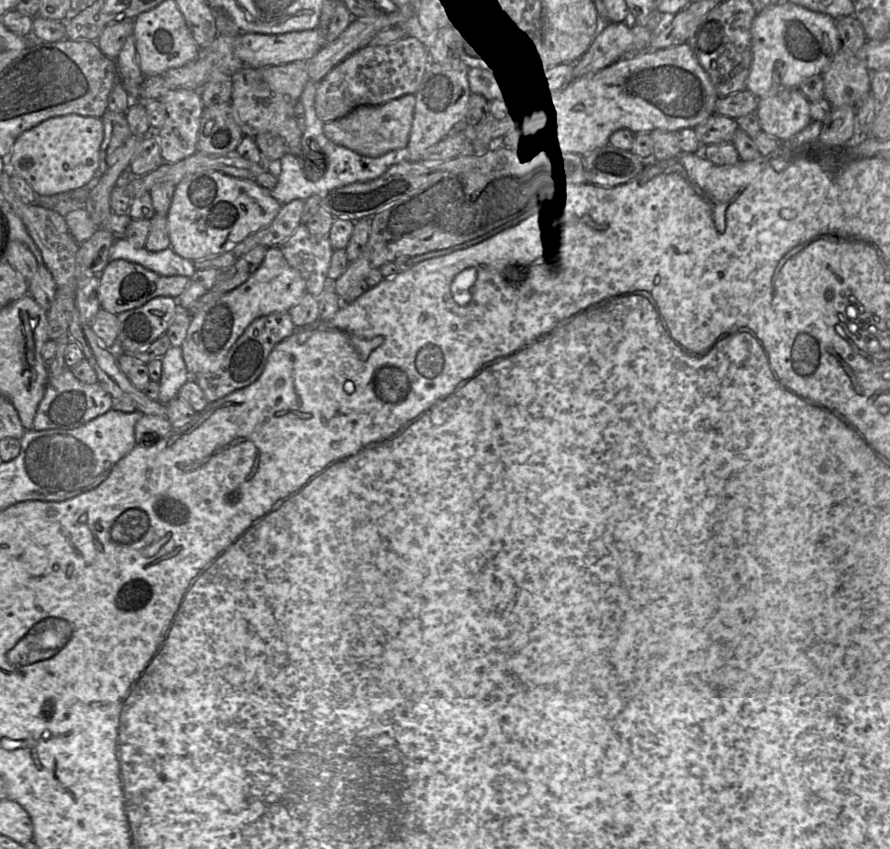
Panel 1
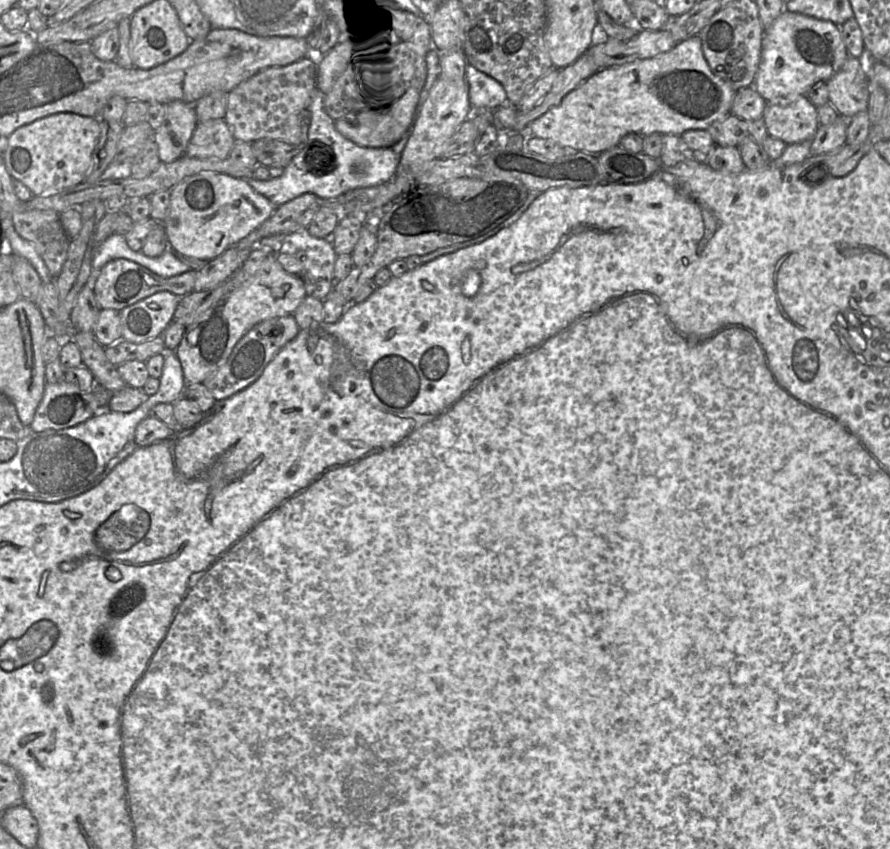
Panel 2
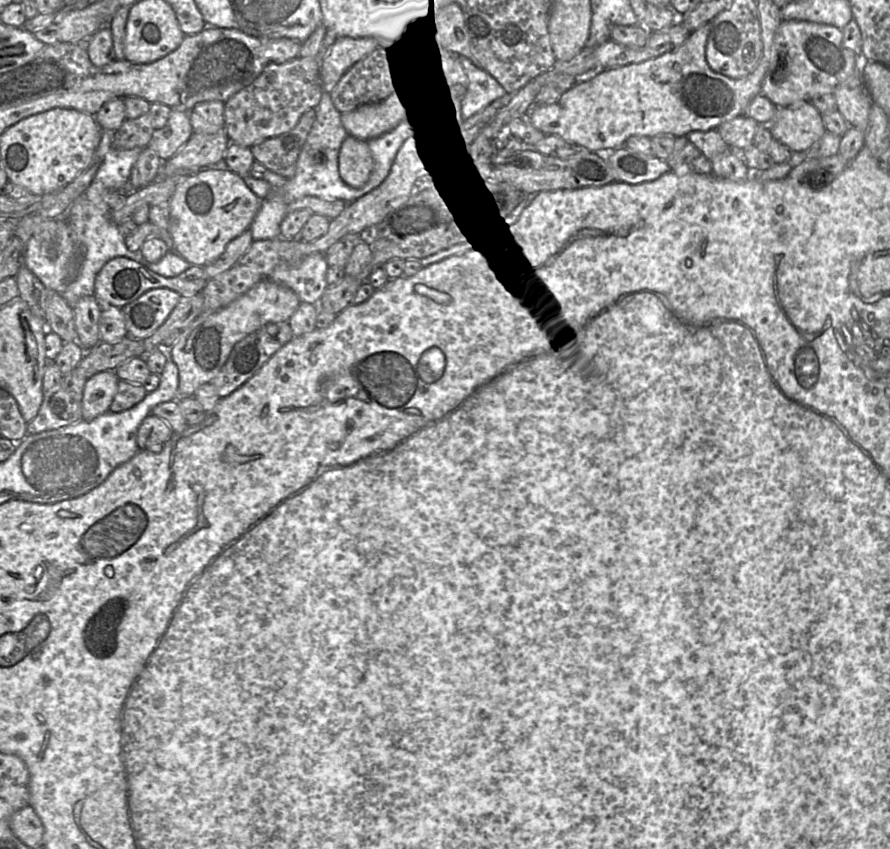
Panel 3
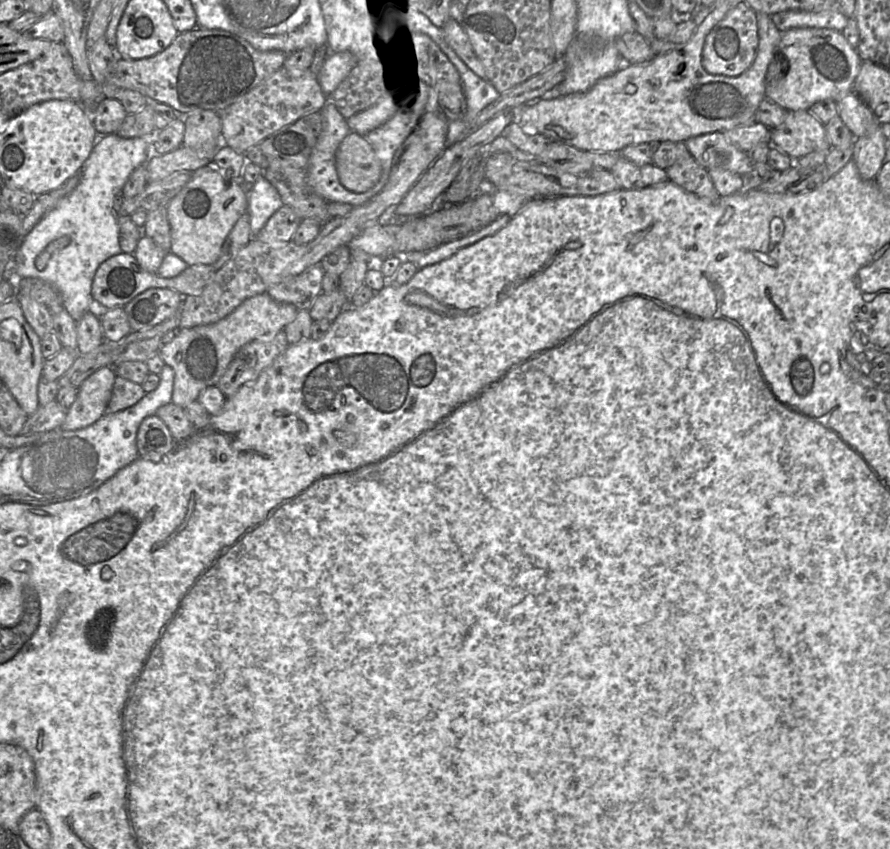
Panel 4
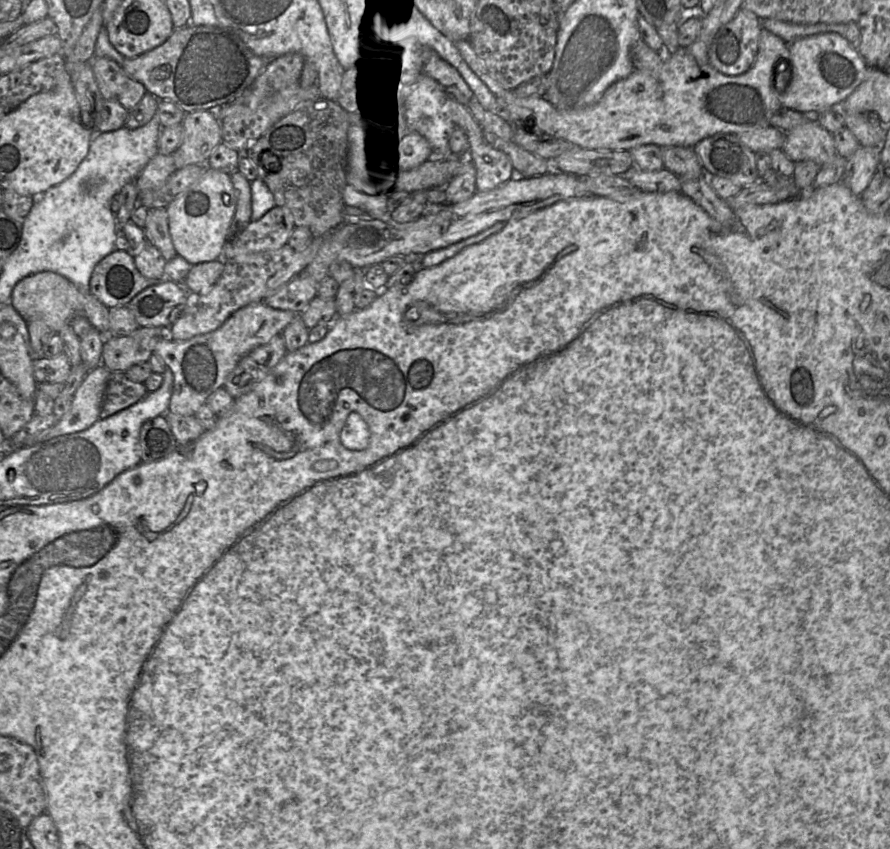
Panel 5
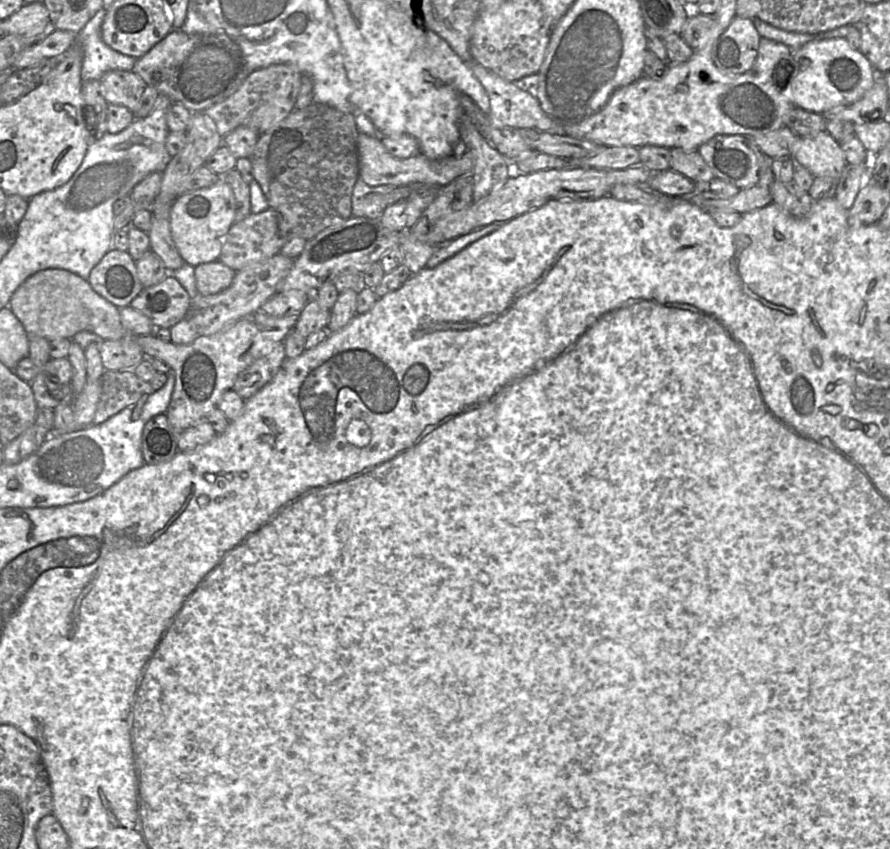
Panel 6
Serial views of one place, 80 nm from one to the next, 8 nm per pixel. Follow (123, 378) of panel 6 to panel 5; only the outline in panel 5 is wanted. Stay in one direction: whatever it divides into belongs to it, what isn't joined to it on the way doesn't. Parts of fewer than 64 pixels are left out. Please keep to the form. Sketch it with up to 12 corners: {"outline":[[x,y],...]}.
{"outline":[[111,372],[100,419],[140,401],[144,383]]}

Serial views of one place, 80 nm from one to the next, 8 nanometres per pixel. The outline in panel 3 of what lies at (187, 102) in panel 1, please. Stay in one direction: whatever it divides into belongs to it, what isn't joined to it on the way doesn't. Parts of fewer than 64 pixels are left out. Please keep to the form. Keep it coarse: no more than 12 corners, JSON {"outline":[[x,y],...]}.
{"outline":[[172,110],[154,131],[151,147],[162,161],[192,135],[189,112]]}

